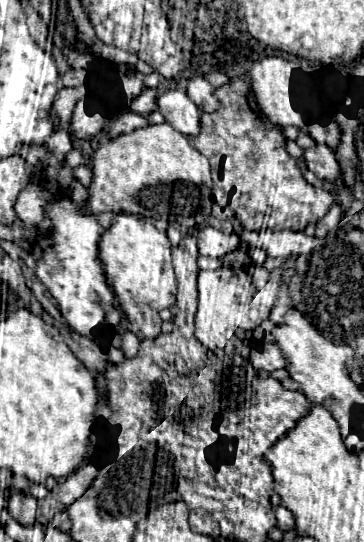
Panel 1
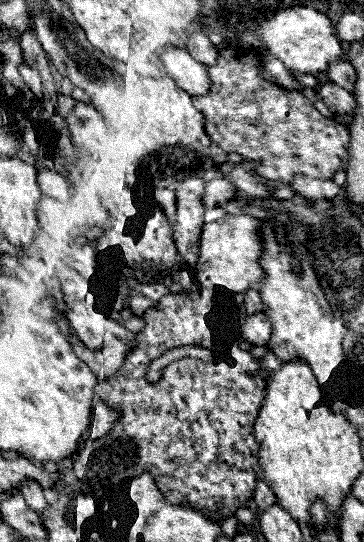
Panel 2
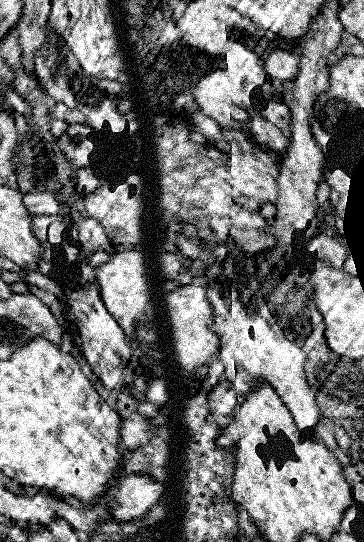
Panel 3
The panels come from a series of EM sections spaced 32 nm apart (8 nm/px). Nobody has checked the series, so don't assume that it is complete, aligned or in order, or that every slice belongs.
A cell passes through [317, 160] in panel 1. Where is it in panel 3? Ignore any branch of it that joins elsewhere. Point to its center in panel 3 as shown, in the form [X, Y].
[270, 137]

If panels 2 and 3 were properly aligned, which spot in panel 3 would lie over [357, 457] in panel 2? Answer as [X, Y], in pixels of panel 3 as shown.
[344, 491]

